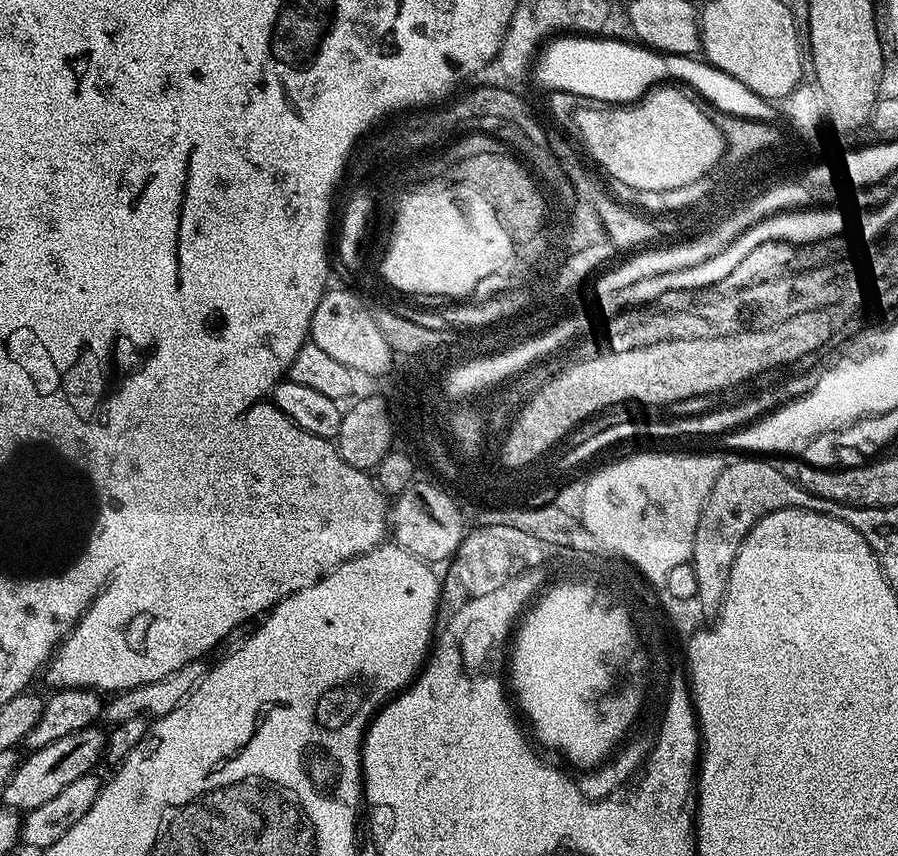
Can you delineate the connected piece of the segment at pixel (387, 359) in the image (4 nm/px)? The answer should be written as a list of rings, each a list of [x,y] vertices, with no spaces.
[[[332,286],[325,291],[314,310],[310,340],[357,374],[365,372],[368,376],[384,376],[394,362],[391,346],[375,330],[372,320],[369,320],[367,312],[361,307],[357,293],[352,290],[347,292],[344,288]]]

